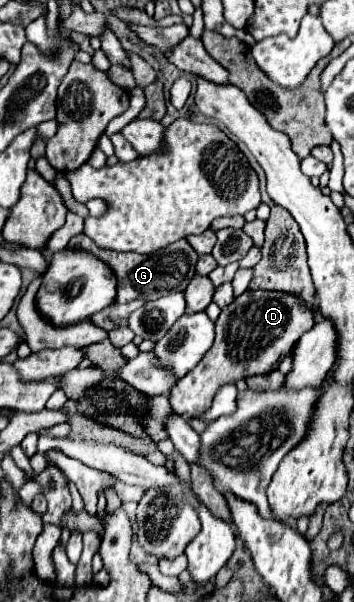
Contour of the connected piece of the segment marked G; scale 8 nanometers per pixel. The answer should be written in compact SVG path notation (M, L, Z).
M80 233L76 237L70 239L68 247L78 247L84 251L90 251L92 255L96 255L98 259L102 259L104 263L110 265L110 269L116 273L118 277L118 303L128 303L134 299L144 299L144 301L154 301L162 295L174 293L174 291L184 291L188 287L188 283L192 281L192 277L196 275L196 261L198 261L198 253L190 247L190 243L186 239L180 239L176 243L172 243L170 247L152 253L152 255L138 255L138 253L120 253L120 251L106 251L100 249L88 235Z

